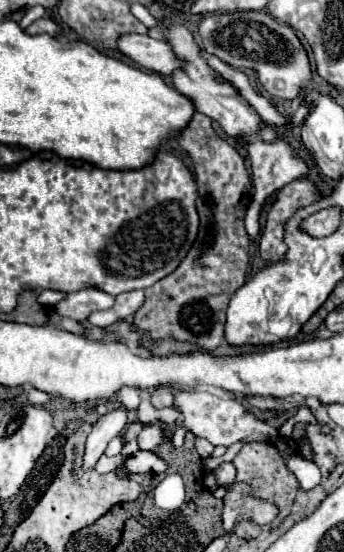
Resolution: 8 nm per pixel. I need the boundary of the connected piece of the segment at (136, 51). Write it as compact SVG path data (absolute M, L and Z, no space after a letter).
M122 34L116 42L118 52L132 58L136 64L158 72L160 76L170 76L172 66L176 66L176 58L172 58L172 50L164 46L164 42L156 42L146 34Z

